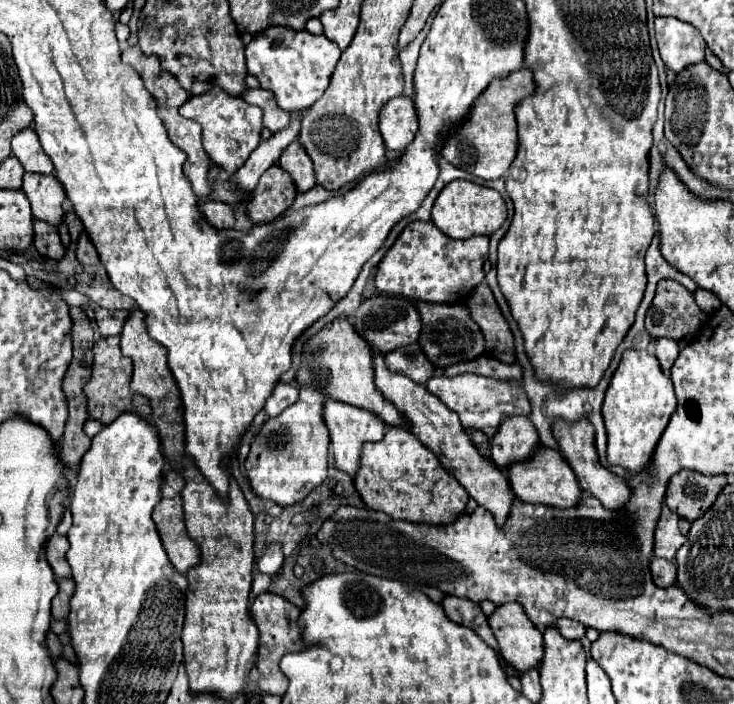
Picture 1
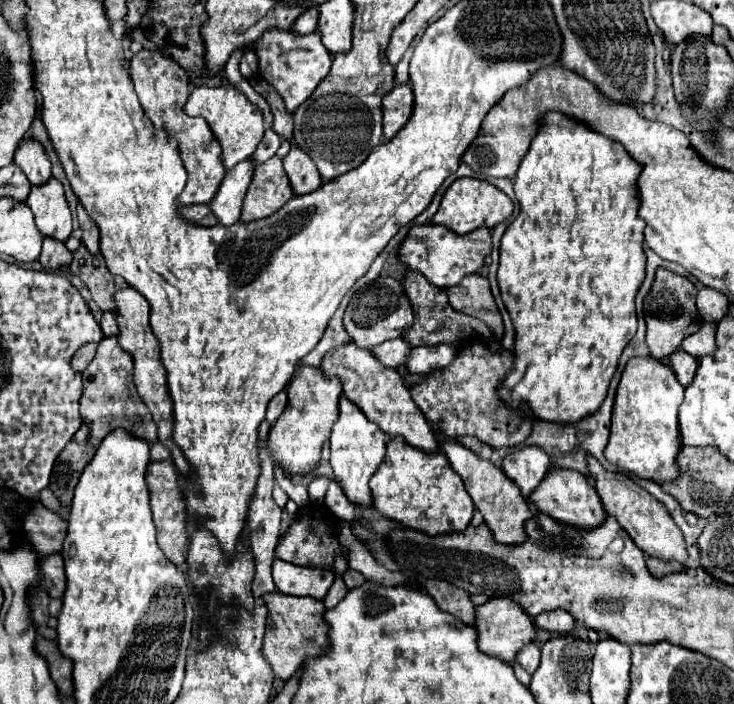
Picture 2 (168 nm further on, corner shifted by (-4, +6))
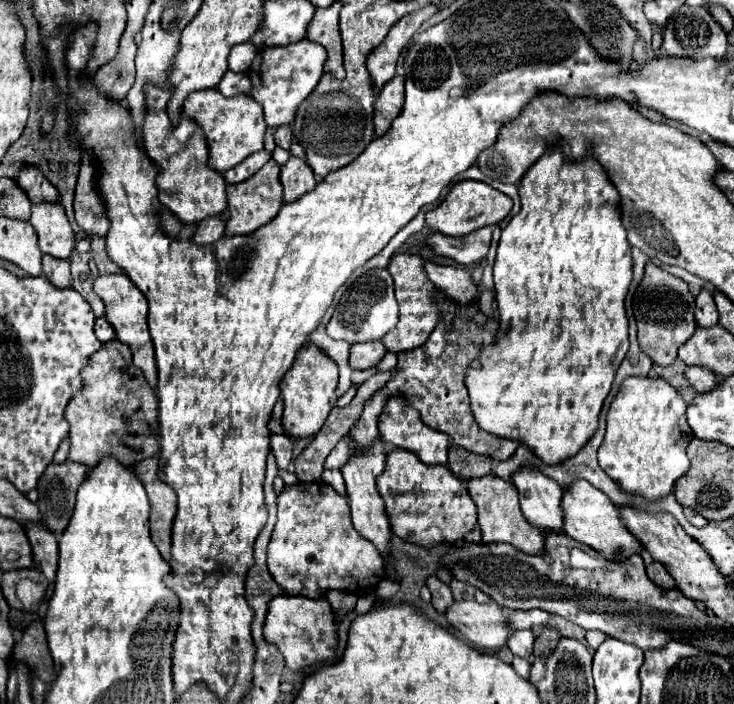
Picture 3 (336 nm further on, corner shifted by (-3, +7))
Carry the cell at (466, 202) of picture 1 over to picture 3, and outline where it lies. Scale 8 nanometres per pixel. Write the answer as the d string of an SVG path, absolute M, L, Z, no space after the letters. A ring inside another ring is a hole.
M461 180L457 182L451 192L447 194L447 198L431 212L427 212L427 226L435 232L447 234L447 236L465 236L477 228L483 226L493 226L499 224L513 208L513 202L509 196L505 196L503 192L491 188L485 182L477 182L477 180Z

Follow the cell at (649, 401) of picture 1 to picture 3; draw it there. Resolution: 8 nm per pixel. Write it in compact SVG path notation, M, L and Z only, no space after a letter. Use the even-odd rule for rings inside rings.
M627 376L607 412L607 432L599 448L599 466L615 482L619 482L625 492L641 494L649 500L667 496L673 490L675 480L689 470L689 458L685 454L685 448L693 438L693 432L685 420L685 408L685 400L667 380L651 376Z

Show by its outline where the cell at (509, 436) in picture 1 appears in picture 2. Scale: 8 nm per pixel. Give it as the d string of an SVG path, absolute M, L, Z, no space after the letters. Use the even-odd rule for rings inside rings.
M526 447L510 453L502 461L502 469L520 487L522 497L528 501L530 493L536 489L536 485L542 483L552 465L546 453L542 453L542 449Z

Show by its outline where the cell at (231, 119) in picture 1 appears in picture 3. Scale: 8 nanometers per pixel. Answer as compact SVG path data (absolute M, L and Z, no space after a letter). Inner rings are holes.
M207 88L193 92L185 104L183 112L197 120L203 128L207 144L209 144L209 168L227 172L239 162L243 162L249 154L263 148L263 134L265 134L265 120L261 112L261 104L257 104L251 96L233 96L225 98L217 88Z

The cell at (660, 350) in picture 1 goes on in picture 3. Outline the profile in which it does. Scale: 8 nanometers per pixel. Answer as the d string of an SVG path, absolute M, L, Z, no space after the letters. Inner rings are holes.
M687 366L685 378L693 384L693 388L697 392L705 392L705 390L713 388L713 384L717 384L717 376L713 372L709 372L709 368L701 368L701 366Z

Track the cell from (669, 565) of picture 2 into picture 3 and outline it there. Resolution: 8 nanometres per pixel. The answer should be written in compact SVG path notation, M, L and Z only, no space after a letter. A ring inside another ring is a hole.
M651 562L651 564L647 566L647 576L649 576L657 586L661 586L661 588L675 588L673 576L671 576L671 574L665 570L665 566L659 564L659 562Z

